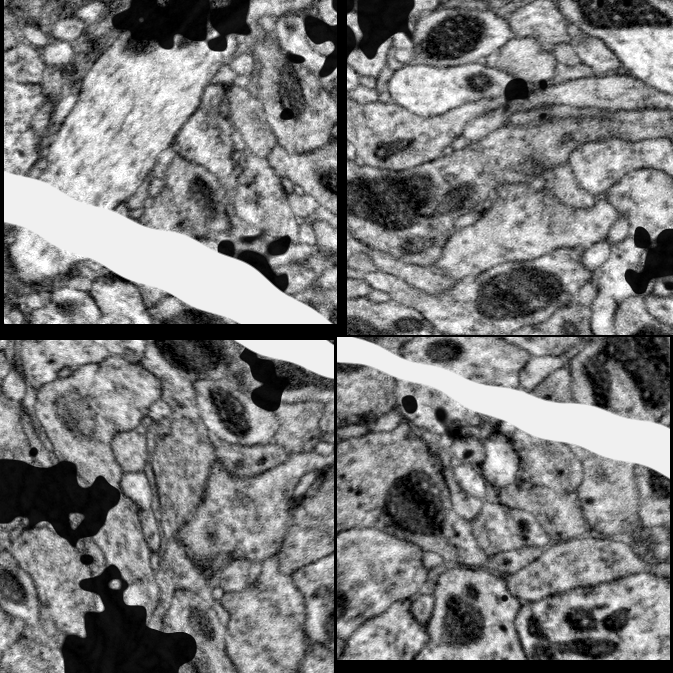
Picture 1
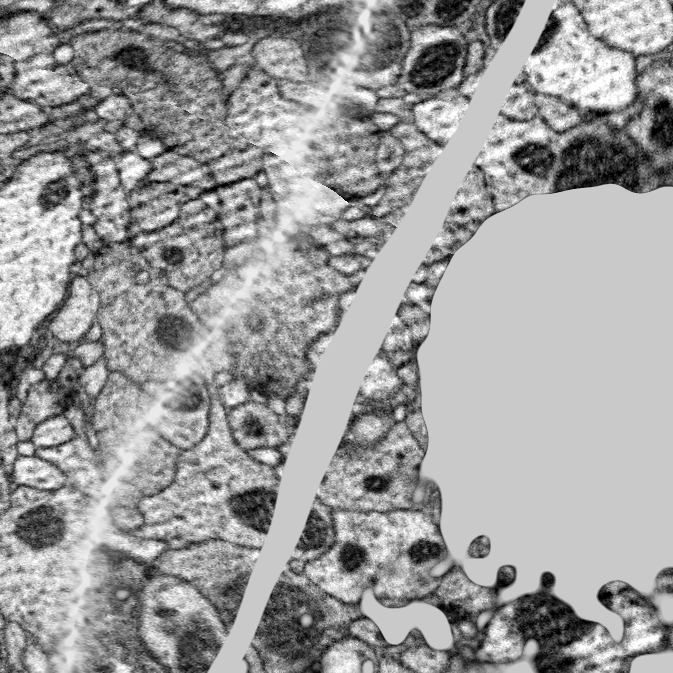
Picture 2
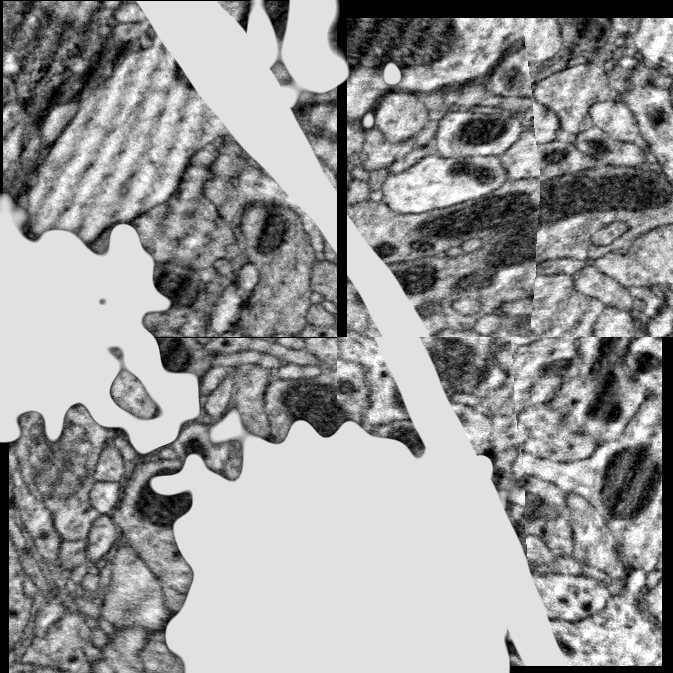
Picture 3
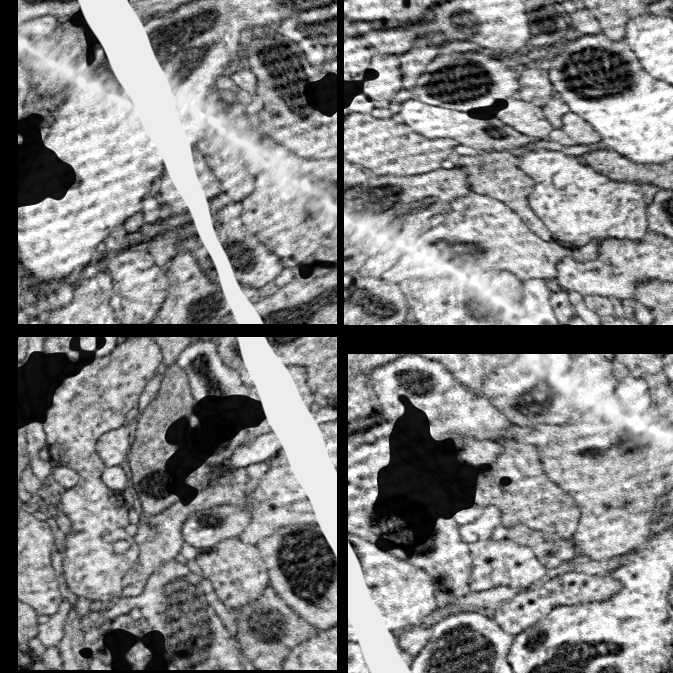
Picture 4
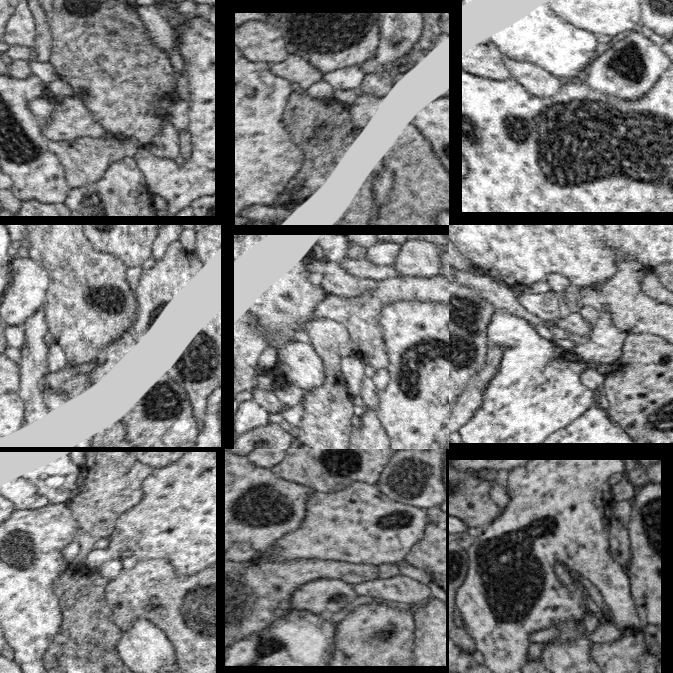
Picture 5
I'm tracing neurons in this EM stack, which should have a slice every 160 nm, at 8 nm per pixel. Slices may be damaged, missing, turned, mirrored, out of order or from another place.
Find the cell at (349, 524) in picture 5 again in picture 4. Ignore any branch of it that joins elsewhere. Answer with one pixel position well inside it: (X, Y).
(325, 576)

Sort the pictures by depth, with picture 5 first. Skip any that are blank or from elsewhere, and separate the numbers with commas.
5, 2, 4, 1, 3

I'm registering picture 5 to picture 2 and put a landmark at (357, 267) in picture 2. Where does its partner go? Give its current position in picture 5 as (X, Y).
(325, 286)

